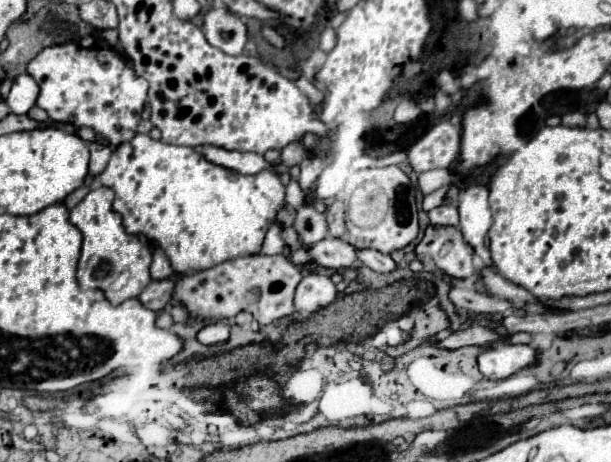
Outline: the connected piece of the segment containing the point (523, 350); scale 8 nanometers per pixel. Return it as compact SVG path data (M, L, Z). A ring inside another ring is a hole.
M498 345L480 351L478 369L490 381L502 381L510 375L538 365L538 349L532 345Z

